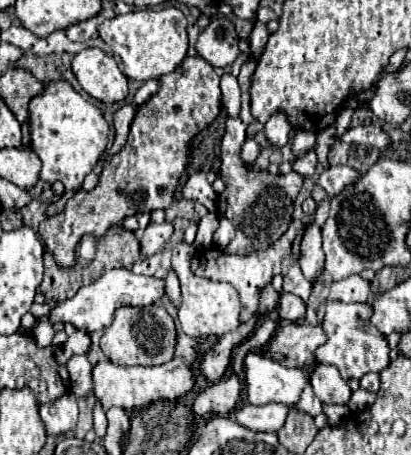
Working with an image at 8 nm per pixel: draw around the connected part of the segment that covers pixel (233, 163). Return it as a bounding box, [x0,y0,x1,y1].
[219,57,303,255]

